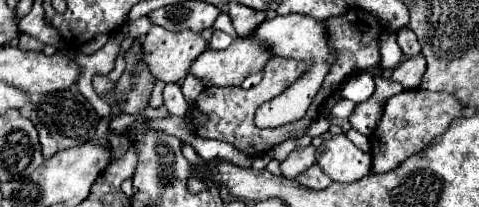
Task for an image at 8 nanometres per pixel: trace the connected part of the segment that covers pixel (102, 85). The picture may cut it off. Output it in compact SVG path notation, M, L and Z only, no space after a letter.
M97 74L97 76L93 76L93 90L97 92L97 96L103 96L103 94L109 94L109 92L113 92L113 84L111 84L111 80L107 78L107 76L101 76L101 74Z

